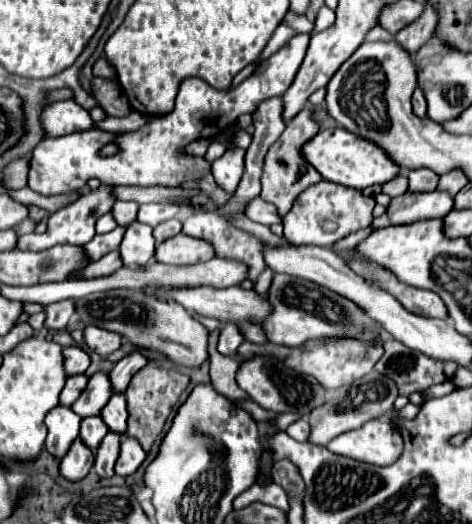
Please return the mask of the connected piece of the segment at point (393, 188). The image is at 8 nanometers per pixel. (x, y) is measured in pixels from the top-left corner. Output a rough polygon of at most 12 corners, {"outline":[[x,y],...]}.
{"outline":[[405,172],[383,184],[391,198],[407,192]]}

